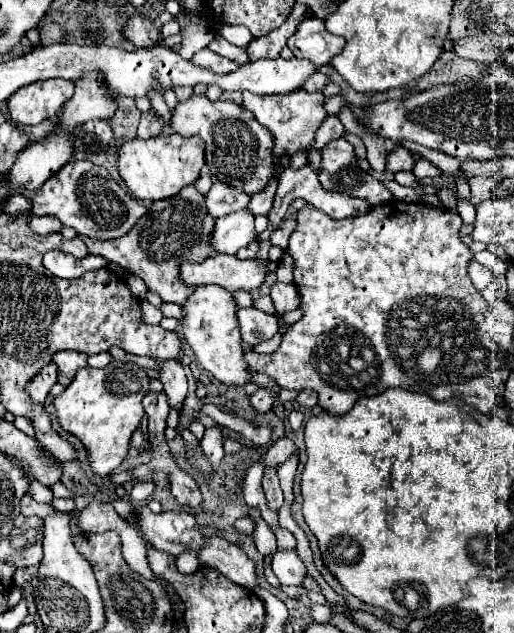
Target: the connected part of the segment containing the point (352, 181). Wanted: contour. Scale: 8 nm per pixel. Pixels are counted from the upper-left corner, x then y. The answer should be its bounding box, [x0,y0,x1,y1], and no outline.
[319,138,393,206]

